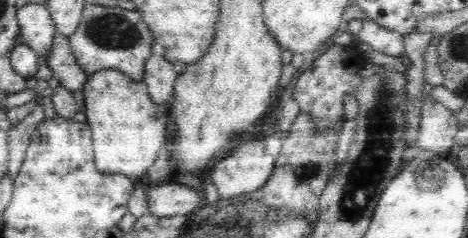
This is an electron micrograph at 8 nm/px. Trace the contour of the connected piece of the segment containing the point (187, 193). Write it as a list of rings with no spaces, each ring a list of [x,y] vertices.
[[[157,184],[147,189],[151,215],[169,217],[188,215],[203,206],[201,195],[193,186],[185,184]]]

